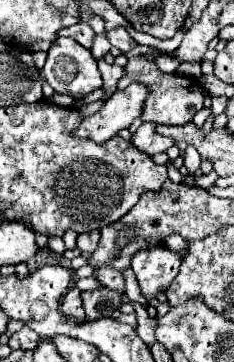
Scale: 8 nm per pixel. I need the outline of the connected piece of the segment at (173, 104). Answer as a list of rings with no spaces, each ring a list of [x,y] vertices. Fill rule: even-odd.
[[[135,55],[135,57],[127,59],[125,73],[119,79],[119,85],[127,87],[129,83],[143,83],[149,89],[149,97],[145,99],[143,113],[141,113],[143,121],[161,123],[161,125],[187,125],[193,119],[195,111],[199,111],[203,107],[205,95],[203,95],[203,89],[197,81],[183,77],[183,75],[177,75],[177,73],[173,73],[173,75],[161,73],[155,67],[155,63],[149,61],[145,55]]]

